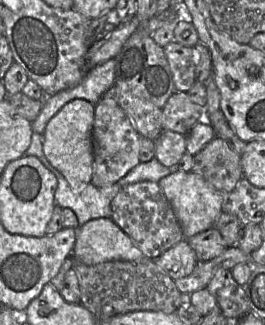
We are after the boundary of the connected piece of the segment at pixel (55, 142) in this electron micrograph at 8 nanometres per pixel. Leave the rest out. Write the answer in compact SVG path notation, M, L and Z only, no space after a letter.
M74 99L52 117L42 135L43 151L47 160L65 177L73 188L84 188L92 180L94 119L95 105L85 99Z

